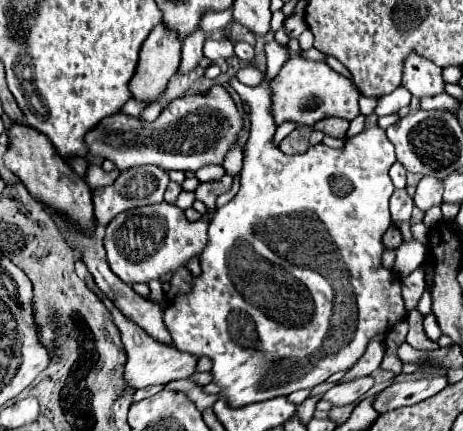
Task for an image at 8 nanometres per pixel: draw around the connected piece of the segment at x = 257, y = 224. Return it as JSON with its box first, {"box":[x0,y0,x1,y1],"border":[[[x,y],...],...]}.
{"box":[164,39,406,407],"border":[[[276,39],[266,43],[264,49],[266,49],[266,57],[268,57],[268,71],[266,71],[266,79],[258,87],[246,87],[236,79],[228,81],[228,85],[250,107],[250,137],[244,147],[244,167],[242,167],[240,191],[236,193],[236,197],[232,201],[228,201],[220,209],[216,209],[216,213],[210,221],[206,251],[202,251],[202,255],[200,255],[202,273],[198,277],[194,277],[194,289],[190,289],[190,295],[180,295],[178,299],[170,301],[164,309],[164,325],[168,327],[172,345],[178,351],[186,351],[196,357],[206,355],[212,359],[214,383],[218,383],[222,387],[222,397],[228,401],[230,407],[244,407],[244,405],[250,405],[256,401],[290,395],[298,389],[312,389],[312,387],[324,383],[330,375],[334,375],[338,371],[348,371],[364,355],[366,343],[374,335],[388,333],[390,325],[394,327],[398,321],[402,321],[406,317],[406,309],[404,309],[404,301],[402,301],[402,285],[390,269],[384,269],[380,265],[380,255],[384,251],[382,235],[392,225],[388,201],[390,201],[390,195],[394,193],[394,185],[388,177],[388,169],[396,163],[394,145],[388,141],[384,129],[374,125],[374,127],[366,127],[362,133],[346,139],[346,145],[342,149],[330,149],[330,147],[318,143],[318,145],[311,145],[305,153],[300,153],[300,155],[284,155],[272,143],[276,125],[274,125],[274,119],[270,113],[270,81],[278,75],[282,65],[290,59],[290,49],[286,45],[280,45]]]}

